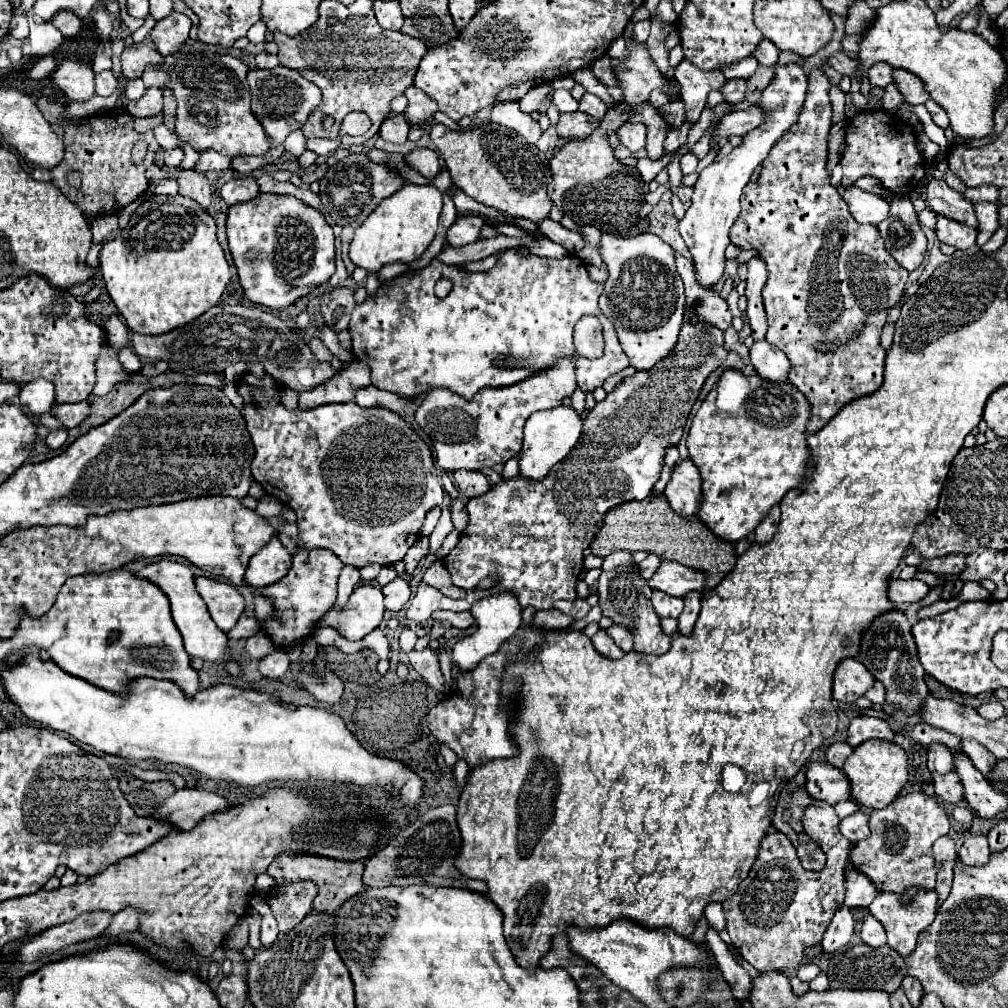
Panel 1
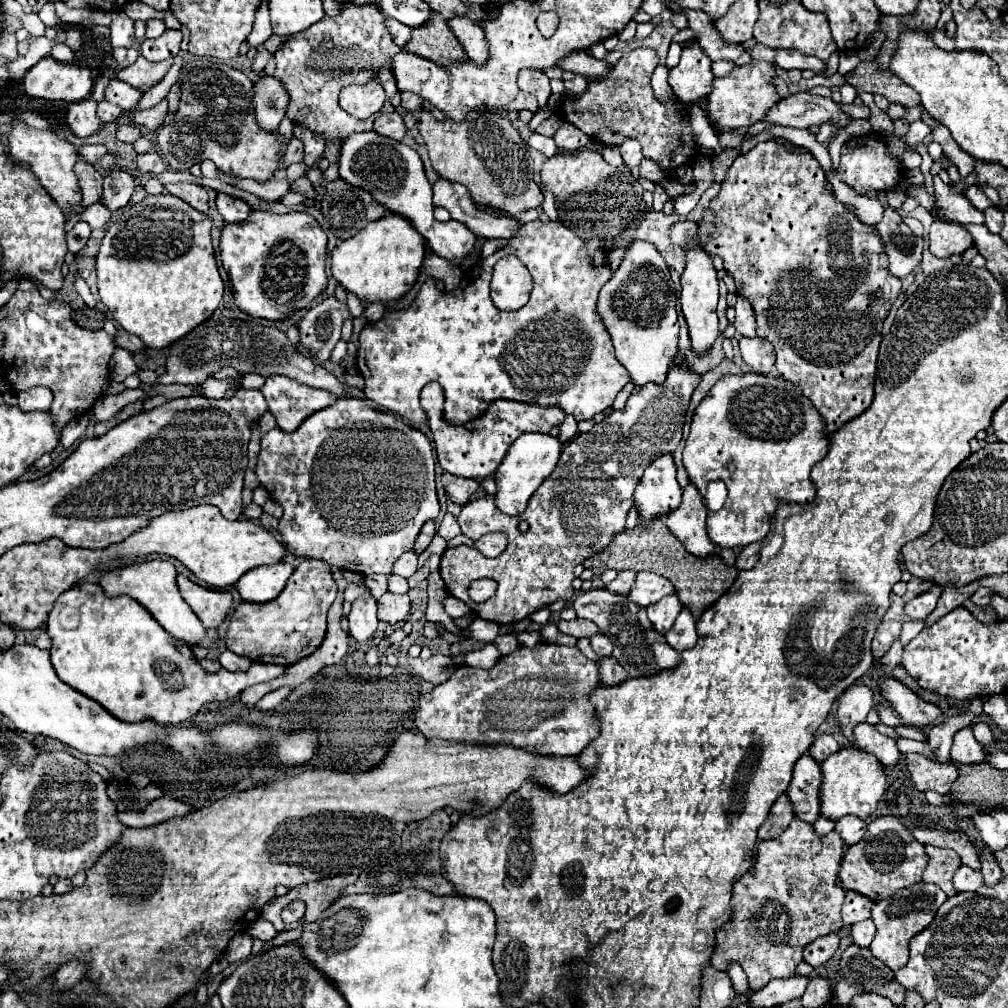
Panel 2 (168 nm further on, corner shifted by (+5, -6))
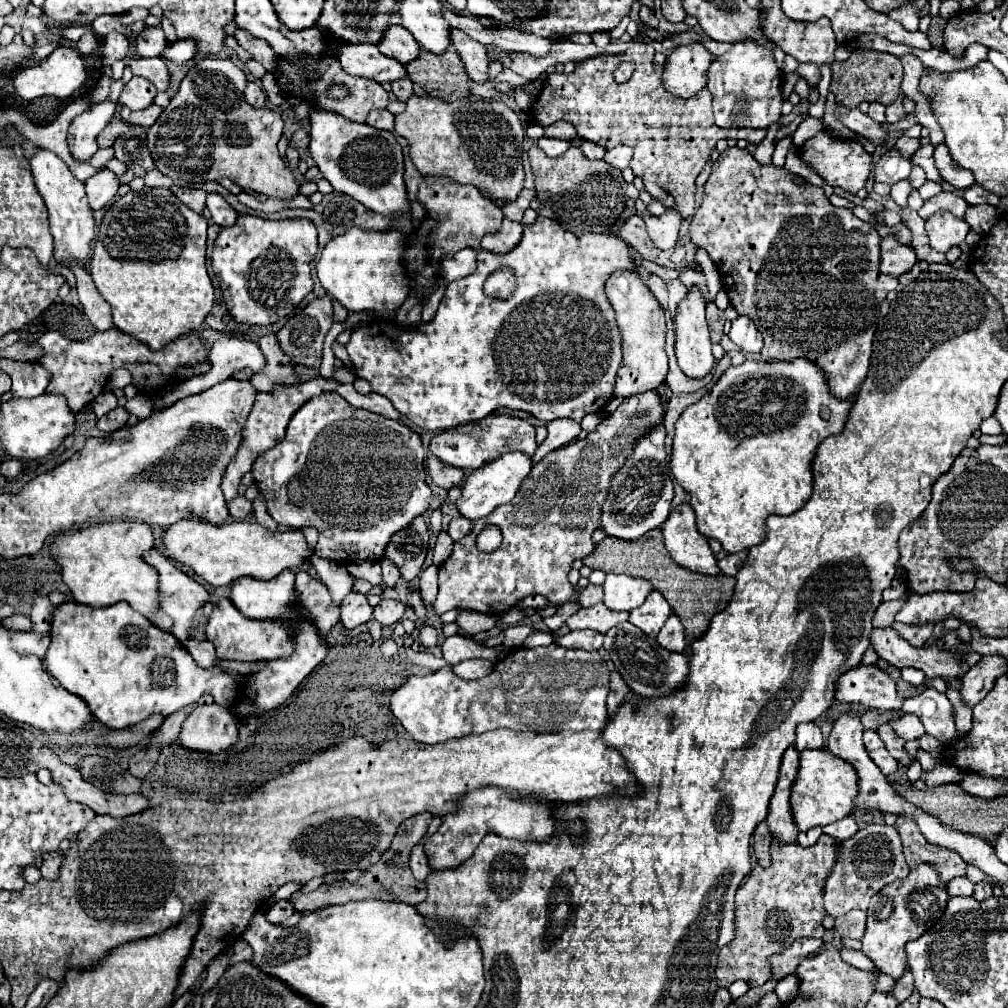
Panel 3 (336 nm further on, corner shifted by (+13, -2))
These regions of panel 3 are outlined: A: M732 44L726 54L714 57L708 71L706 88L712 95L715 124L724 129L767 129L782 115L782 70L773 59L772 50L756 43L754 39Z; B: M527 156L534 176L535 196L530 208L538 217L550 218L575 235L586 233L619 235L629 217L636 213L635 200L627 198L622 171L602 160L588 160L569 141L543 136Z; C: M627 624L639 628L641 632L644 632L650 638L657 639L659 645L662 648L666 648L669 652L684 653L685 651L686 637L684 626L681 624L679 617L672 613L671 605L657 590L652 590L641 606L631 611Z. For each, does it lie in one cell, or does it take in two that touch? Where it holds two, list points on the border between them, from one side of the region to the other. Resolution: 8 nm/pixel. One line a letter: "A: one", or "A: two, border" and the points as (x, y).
A: one
B: two, border (570, 145), (563, 154), (555, 157), (548, 155), (536, 146)
C: two, border (672, 613), (660, 628), (656, 635), (657, 638)

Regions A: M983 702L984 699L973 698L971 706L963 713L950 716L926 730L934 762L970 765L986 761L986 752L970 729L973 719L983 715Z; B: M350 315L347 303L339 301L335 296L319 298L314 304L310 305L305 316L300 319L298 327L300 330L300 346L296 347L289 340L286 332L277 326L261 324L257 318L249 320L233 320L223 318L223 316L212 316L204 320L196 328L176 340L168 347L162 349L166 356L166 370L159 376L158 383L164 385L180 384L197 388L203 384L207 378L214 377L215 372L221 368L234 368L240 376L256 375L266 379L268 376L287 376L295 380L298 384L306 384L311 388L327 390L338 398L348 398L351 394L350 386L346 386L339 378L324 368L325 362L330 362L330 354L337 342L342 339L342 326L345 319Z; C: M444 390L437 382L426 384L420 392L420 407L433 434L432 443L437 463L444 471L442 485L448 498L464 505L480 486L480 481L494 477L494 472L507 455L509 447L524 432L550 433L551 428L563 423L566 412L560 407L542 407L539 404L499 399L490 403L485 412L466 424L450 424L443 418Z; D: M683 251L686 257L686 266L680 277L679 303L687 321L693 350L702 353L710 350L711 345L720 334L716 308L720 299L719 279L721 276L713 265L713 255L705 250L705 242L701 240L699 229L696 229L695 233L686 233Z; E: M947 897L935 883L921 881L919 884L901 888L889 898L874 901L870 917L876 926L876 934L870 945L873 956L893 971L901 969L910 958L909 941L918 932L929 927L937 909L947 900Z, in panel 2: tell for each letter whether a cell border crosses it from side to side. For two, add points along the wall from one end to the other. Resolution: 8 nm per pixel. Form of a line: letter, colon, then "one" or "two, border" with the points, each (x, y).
A: two, border (969, 727), (963, 727), (953, 737), (949, 749), (951, 761)
B: two, border (300, 345), (311, 356), (323, 365)
C: two, border (444, 473), (452, 473), (479, 481)
D: one
E: one

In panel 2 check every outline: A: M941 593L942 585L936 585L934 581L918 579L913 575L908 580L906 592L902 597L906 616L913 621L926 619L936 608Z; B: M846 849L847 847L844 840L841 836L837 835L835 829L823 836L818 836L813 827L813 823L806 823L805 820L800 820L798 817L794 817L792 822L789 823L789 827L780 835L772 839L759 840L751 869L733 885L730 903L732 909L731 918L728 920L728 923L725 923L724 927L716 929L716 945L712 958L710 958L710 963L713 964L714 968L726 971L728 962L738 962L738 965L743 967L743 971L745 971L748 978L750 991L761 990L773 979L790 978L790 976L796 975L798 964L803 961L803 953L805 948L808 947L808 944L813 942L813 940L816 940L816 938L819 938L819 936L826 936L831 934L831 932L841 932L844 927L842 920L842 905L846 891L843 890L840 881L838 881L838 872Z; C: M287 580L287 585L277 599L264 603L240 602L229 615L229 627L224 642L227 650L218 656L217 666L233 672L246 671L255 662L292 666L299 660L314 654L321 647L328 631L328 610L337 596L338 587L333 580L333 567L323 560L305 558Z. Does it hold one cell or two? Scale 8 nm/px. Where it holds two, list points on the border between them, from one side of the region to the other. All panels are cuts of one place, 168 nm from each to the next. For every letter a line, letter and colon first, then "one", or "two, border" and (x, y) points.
A: two, border (936, 585), (920, 592), (905, 603)
B: one
C: two, border (227, 649), (244, 655), (253, 662)

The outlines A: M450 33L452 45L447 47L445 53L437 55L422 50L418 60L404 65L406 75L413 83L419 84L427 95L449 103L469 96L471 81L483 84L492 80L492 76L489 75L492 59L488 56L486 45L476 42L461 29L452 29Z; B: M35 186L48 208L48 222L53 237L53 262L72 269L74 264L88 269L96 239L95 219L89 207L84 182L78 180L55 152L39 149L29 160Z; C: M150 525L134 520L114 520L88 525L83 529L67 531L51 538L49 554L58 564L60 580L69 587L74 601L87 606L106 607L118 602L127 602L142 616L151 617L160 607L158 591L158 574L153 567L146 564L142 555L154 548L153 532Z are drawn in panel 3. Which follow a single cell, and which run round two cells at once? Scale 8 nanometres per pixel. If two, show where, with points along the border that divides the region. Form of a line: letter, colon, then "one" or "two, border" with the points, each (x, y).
A: two, border (452, 44), (463, 62), (470, 81)
B: one
C: one

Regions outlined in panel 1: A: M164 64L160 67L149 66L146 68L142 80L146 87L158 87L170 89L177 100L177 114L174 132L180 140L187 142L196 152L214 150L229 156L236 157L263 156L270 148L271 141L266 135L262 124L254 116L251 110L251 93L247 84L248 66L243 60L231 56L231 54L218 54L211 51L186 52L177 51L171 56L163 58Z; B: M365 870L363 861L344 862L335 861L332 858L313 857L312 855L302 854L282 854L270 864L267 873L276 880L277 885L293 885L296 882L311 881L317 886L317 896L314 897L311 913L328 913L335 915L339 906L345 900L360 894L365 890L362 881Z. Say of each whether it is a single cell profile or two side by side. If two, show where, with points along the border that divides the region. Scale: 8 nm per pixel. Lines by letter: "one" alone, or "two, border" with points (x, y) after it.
A: one
B: one

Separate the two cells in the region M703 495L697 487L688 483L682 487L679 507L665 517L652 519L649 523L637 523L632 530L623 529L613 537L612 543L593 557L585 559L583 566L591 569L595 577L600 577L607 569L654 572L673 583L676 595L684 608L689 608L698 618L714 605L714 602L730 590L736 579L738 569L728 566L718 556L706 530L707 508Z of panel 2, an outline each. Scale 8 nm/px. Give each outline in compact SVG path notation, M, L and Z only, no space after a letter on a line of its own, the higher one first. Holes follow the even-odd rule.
M688 483L682 487L679 507L664 517L665 525L677 536L686 552L695 556L710 556L717 552L706 530L707 508L697 487Z
M664 517L652 519L649 523L640 522L632 530L623 529L618 532L608 547L585 559L583 566L591 569L595 577L600 577L609 568L637 573L648 571L664 576L673 583L683 607L689 608L697 620L724 592L730 590L738 573L737 567L725 564L717 552L704 558L686 552L677 536L665 525Z

